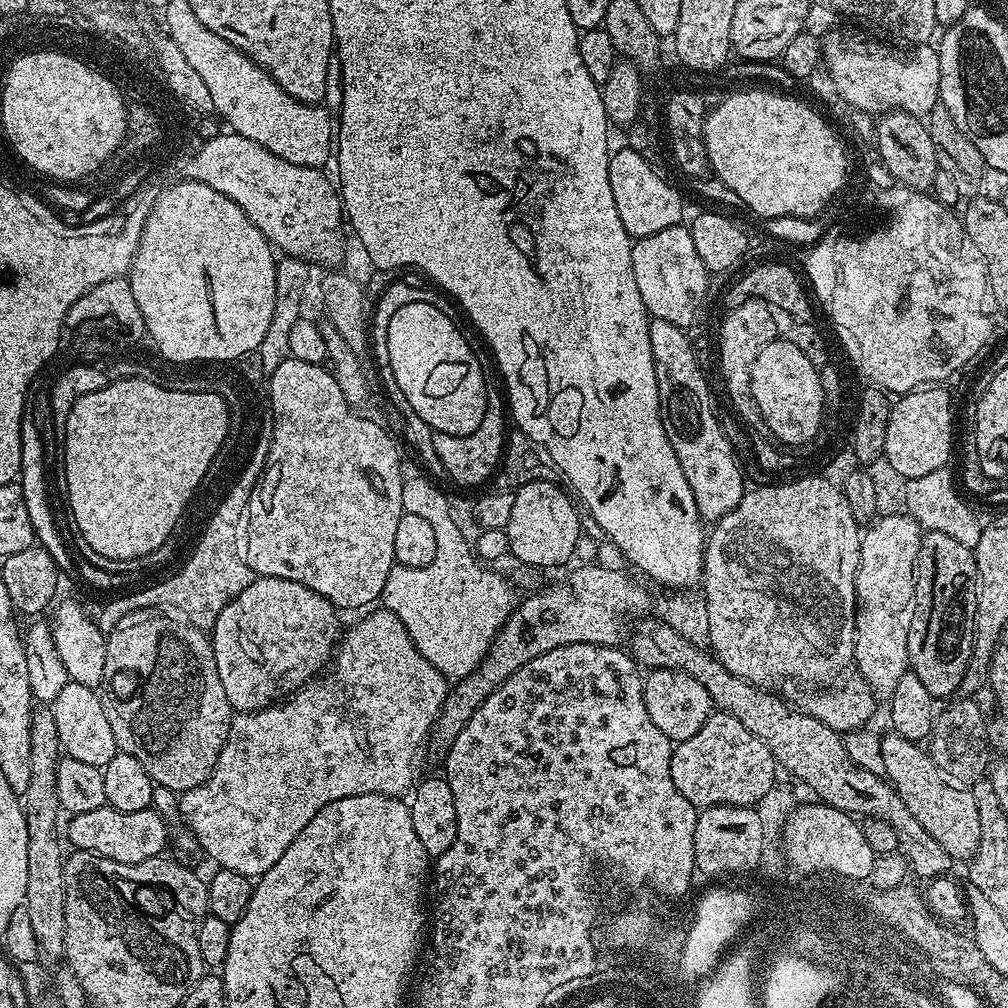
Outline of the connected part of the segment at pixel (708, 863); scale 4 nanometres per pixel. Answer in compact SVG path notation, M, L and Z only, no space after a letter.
M725 804L699 809L694 826L694 862L701 877L743 877L759 866L764 856L764 820L756 811L755 807Z

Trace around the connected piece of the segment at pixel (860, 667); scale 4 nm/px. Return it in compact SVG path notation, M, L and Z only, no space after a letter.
M902 514L902 516L885 516L873 520L863 529L860 537L860 561L856 571L856 654L854 657L854 668L857 668L859 679L864 680L870 690L878 698L890 698L894 694L894 686L898 686L898 681L902 679L902 674L909 671L908 666L908 635L910 634L910 622L914 618L916 609L916 556L920 552L921 527L914 521L912 516Z

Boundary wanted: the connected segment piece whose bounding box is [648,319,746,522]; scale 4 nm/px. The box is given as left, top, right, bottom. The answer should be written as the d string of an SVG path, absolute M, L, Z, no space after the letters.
M649 319L648 325L666 438L670 438L674 454L678 454L678 462L682 462L682 474L686 474L686 482L690 482L690 490L694 490L701 517L708 522L718 521L734 510L744 496L744 471L726 438L721 417L716 417L716 404L712 401L708 380L700 369L700 360L692 349L693 341L685 329L674 326L674 322Z

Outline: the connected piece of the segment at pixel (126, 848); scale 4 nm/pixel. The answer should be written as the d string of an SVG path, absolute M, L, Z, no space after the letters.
M107 806L98 810L77 812L66 824L66 840L73 849L81 852L92 852L96 856L105 856L114 862L137 864L146 862L146 858L154 858L169 847L169 821L161 816L155 808L134 810L133 812L119 812Z

